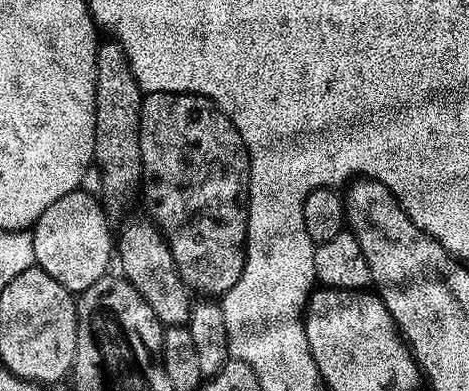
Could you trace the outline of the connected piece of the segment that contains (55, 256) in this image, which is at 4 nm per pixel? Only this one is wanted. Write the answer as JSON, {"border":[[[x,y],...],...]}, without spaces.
{"border":[[[78,189],[67,193],[67,197],[59,197],[59,201],[55,201],[55,205],[51,205],[51,209],[47,209],[47,213],[43,213],[43,217],[39,217],[39,221],[31,228],[35,245],[34,264],[55,277],[55,281],[59,281],[59,285],[66,287],[70,293],[80,293],[95,285],[95,281],[99,281],[110,270],[109,258],[112,260],[115,255],[115,235],[113,231],[109,232],[110,216],[98,196],[93,195],[88,195],[85,189]]]}

